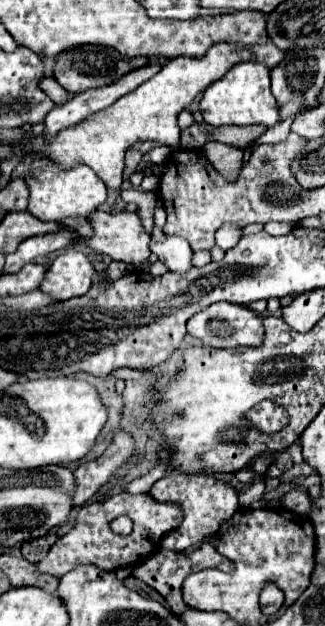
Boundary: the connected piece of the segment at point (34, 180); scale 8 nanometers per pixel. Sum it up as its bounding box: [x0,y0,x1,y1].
[27,164,107,222]

